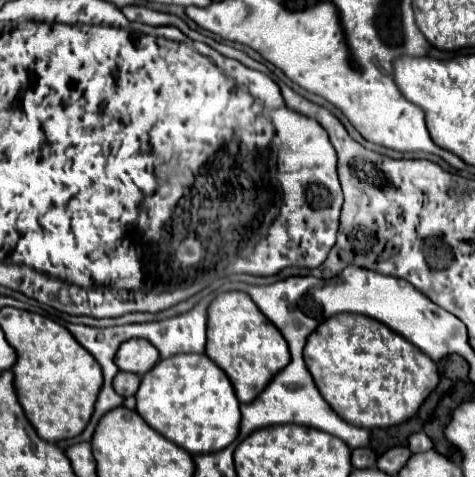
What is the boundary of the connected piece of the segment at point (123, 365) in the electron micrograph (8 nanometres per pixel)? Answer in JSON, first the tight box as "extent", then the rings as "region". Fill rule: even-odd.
{"extent":[115,338,159,374],"region":[[[131,338],[123,342],[115,356],[115,364],[119,366],[119,370],[133,372],[133,374],[145,374],[157,362],[159,362],[159,352],[145,338]]]}

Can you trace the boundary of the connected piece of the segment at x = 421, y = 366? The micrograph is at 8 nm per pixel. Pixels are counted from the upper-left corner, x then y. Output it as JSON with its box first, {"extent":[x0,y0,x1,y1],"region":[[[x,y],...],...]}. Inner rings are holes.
{"extent":[305,314,439,428],"region":[[[337,314],[325,320],[315,332],[307,338],[305,362],[313,380],[327,400],[327,404],[347,422],[361,428],[389,428],[401,424],[415,416],[425,398],[435,390],[439,382],[439,372],[435,362],[423,354],[417,346],[411,346],[403,336],[395,334],[391,328],[379,320],[361,316],[361,314]]]}

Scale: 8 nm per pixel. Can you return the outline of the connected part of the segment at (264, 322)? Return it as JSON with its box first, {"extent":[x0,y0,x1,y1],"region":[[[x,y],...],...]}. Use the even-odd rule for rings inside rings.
{"extent":[205,292,291,404],"region":[[[225,292],[211,302],[205,354],[229,376],[235,394],[243,404],[253,402],[273,380],[273,376],[291,360],[287,340],[245,292]]]}

